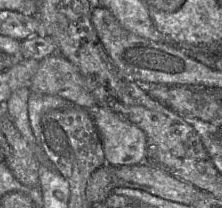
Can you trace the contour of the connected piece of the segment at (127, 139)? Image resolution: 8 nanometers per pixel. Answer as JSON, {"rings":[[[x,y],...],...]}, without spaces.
{"rings":[[[109,107],[94,109],[94,121],[110,166],[143,164],[146,159],[145,132]]]}

